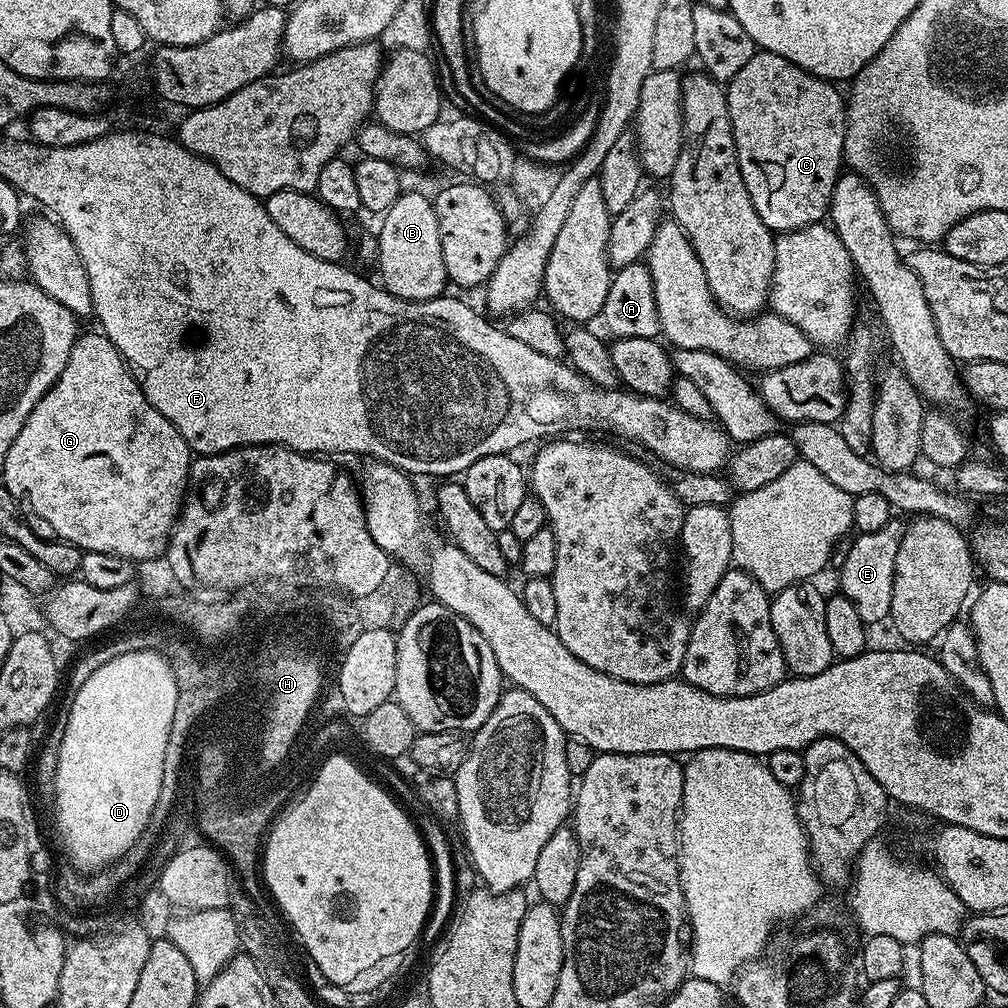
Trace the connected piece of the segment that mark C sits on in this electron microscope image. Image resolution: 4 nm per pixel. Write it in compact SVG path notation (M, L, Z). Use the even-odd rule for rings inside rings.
M757 50L750 58L750 62L746 62L746 66L742 66L742 70L738 70L738 74L734 74L734 78L727 81L728 113L732 123L732 133L736 143L736 157L738 158L738 166L742 174L742 182L746 182L746 190L750 194L750 202L754 202L754 210L758 210L758 218L762 218L762 222L773 234L793 232L811 224L818 224L828 216L828 207L832 204L834 186L836 185L837 178L840 177L842 165L845 163L844 130L846 127L846 100L842 92L840 96L840 92L836 88L839 87L833 81L818 78L814 74L794 66L794 62L790 62L773 52L763 50Z

